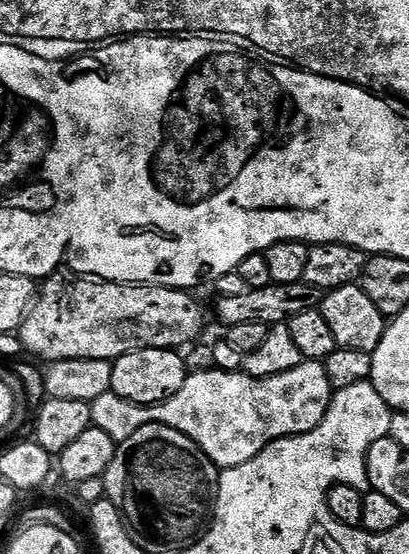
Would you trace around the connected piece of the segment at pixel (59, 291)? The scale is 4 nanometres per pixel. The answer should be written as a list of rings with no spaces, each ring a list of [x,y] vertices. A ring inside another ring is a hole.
[[[62,271],[51,273],[49,277],[41,282],[40,292],[37,294],[36,300],[20,330],[22,343],[27,354],[29,352],[35,353],[36,356],[43,357],[44,360],[48,361],[47,363],[64,360],[104,360],[113,362],[117,357],[123,357],[126,353],[131,353],[137,349],[181,350],[201,338],[198,336],[201,335],[202,328],[206,325],[206,313],[202,310],[201,303],[189,292],[180,289],[165,289],[159,285],[121,285],[118,281],[100,281],[85,275],[69,275],[70,277],[65,277],[64,274],[65,272]]]

